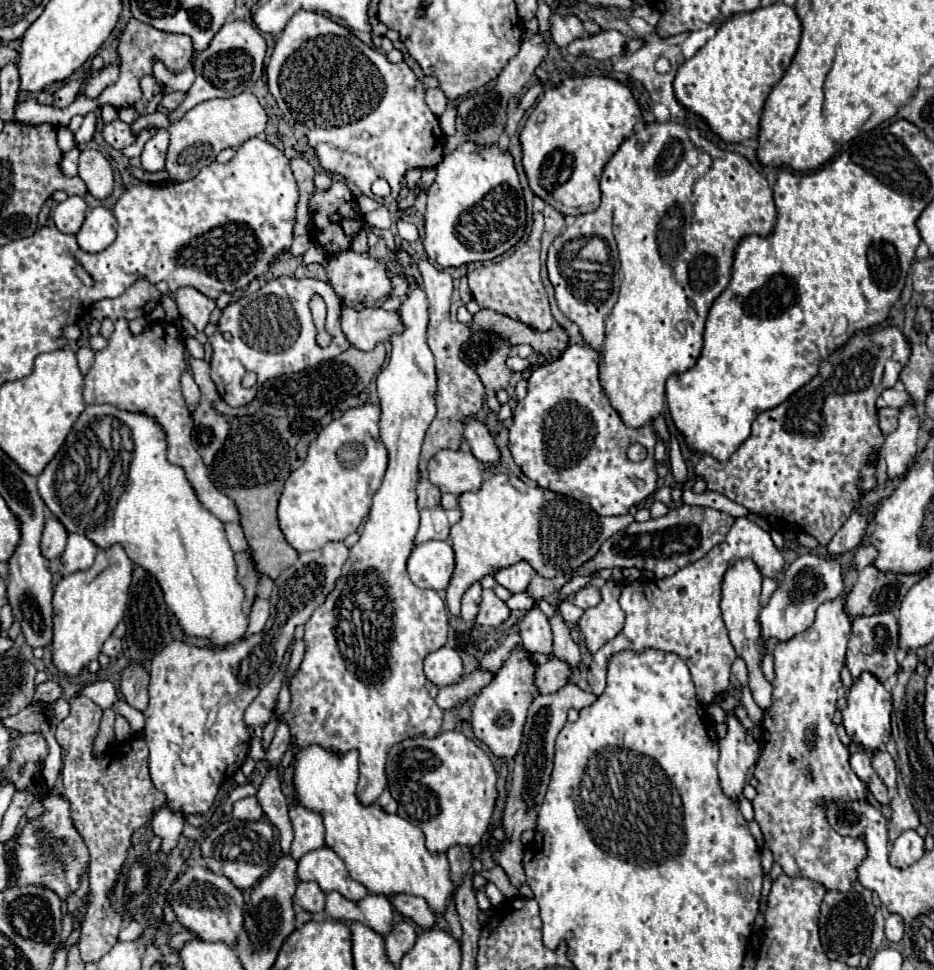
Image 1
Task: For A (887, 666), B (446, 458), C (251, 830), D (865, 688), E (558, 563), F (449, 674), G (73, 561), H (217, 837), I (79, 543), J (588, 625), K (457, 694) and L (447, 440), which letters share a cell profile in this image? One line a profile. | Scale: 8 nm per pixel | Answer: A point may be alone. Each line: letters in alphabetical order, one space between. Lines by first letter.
A
B
C H
D
E
F
G I
J
K
L

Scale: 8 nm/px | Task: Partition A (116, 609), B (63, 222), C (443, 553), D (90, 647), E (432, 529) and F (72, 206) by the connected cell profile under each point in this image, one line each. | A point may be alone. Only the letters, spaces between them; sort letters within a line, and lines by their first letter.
A D
B F
C
E

